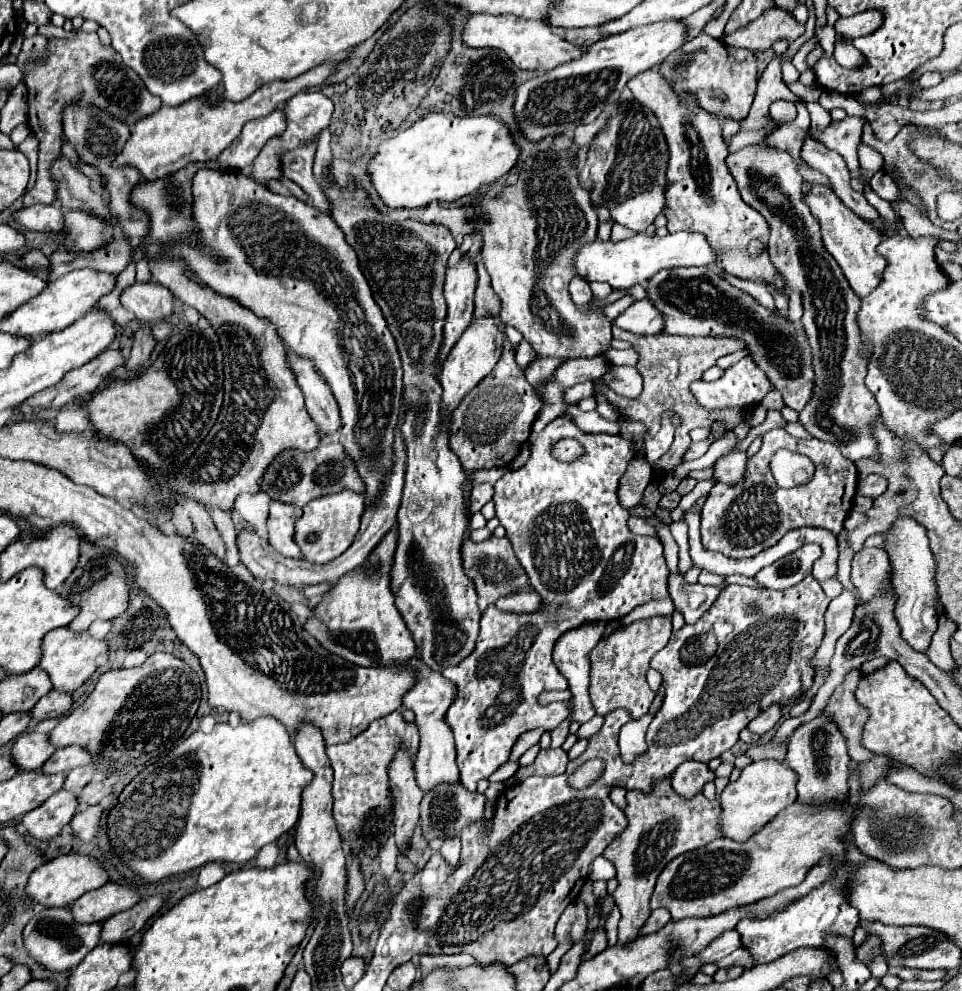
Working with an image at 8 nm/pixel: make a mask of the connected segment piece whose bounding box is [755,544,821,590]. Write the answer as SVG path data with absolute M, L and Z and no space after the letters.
M805 544L803 548L795 550L793 554L773 562L771 566L763 568L757 572L755 580L763 588L771 590L785 590L801 582L805 576L811 574L813 562L821 556L821 546L819 544Z

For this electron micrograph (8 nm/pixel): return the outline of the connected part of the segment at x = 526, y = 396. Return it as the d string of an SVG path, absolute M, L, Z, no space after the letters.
M505 340L505 348L497 366L475 386L475 390L467 392L467 398L455 408L449 446L455 450L463 470L481 470L481 468L503 468L513 462L521 444L529 438L531 426L541 410L541 398L535 394L531 384L527 382L523 370L515 360L515 348L509 340Z

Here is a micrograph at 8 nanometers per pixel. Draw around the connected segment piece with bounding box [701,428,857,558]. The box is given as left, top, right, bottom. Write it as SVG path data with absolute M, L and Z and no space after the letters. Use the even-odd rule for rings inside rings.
M783 428L771 430L763 436L761 450L747 460L747 472L745 482L737 486L727 484L715 484L709 492L709 498L705 500L703 514L701 514L701 540L707 550L721 552L729 558L751 558L757 556L761 550L775 546L789 530L803 528L803 526L821 526L831 530L833 534L839 534L843 528L843 520L847 518L851 506L853 506L853 494L851 500L845 498L847 478L857 478L855 464L841 456L837 446L831 446L831 442L823 440L801 440L787 434ZM785 448L806 455L815 464L815 476L803 486L795 488L779 488L771 468L769 460L771 456Z

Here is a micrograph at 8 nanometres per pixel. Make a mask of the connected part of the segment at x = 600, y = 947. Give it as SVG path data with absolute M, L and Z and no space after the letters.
M599 928L597 932L593 932L591 936L591 942L589 942L589 948L587 948L587 954L599 954L607 948L607 934L605 934L605 928Z

